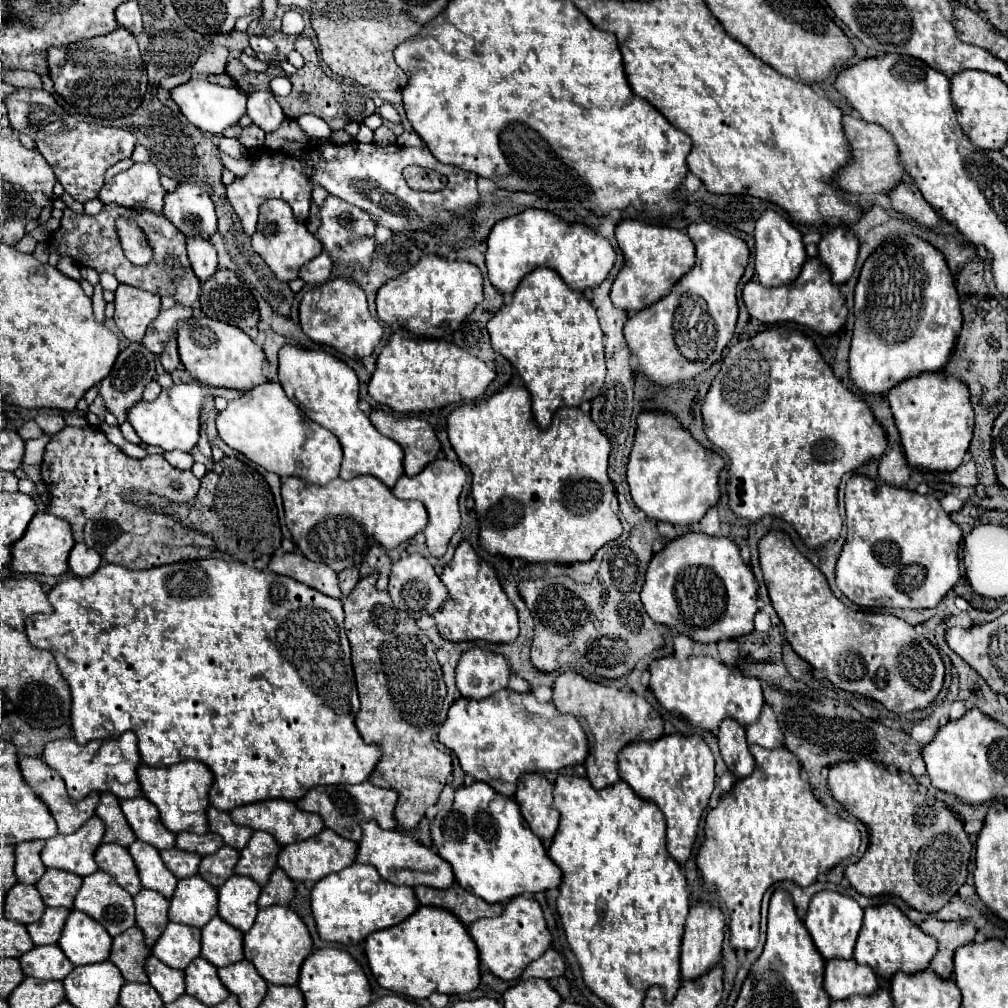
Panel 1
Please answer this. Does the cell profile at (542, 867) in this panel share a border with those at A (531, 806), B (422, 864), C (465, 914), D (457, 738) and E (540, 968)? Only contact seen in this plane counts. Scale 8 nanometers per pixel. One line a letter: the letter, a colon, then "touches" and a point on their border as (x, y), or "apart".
A: touches (526, 821)
B: touches (446, 861)
C: touches (477, 895)
D: touches (494, 788)
E: apart

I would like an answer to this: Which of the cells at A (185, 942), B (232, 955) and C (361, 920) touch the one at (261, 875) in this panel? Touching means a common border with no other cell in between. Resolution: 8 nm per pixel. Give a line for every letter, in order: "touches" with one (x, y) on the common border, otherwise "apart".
A: apart
B: apart
C: apart

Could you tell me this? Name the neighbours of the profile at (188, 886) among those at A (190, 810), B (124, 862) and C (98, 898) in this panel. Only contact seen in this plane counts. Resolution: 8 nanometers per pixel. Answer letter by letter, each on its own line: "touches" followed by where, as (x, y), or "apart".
A: apart
B: apart
C: apart

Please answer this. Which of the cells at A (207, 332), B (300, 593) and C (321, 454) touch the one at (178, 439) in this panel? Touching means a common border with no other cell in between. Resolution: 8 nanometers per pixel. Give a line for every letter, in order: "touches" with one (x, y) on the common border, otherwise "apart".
A: touches (219, 387)
B: apart
C: touches (237, 398)

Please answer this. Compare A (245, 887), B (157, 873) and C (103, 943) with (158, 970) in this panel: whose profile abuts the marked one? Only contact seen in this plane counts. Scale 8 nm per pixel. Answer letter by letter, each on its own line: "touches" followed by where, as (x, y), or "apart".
A: apart
B: apart
C: apart

